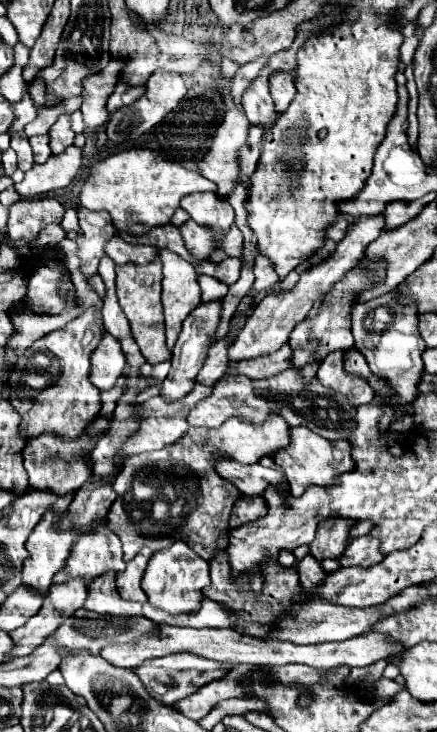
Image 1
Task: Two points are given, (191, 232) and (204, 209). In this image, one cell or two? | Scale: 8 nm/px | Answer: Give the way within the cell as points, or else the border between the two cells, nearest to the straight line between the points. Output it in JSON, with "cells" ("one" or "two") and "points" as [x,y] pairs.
{"cells":"two","points":[[191,219],[194,220],[194,222],[197,222],[198,224],[207,227],[207,229],[211,231],[211,235],[213,235],[215,241],[213,252]]}

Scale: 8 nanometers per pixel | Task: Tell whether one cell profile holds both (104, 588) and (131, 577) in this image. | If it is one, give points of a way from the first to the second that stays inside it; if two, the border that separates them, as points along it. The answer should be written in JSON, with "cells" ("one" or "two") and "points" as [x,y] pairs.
{"cells":"two","points":[[118,572],[116,574],[115,587],[118,589],[119,595],[122,596],[124,600],[134,601],[135,603],[143,603]]}

